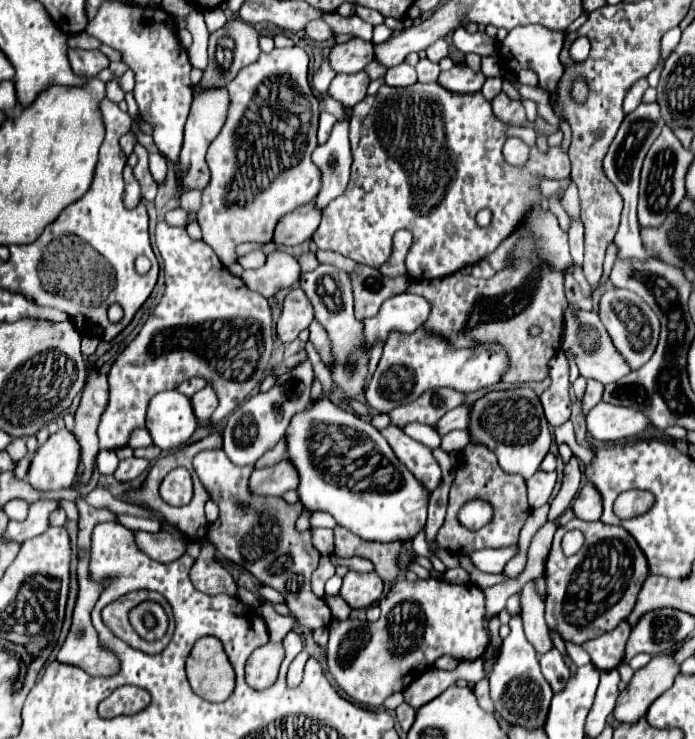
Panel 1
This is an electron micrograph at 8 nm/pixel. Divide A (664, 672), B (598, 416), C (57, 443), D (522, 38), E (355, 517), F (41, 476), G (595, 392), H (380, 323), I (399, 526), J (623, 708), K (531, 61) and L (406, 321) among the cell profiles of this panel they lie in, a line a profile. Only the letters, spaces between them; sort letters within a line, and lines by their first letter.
A J
B
C F
D K
E I
G
H L

